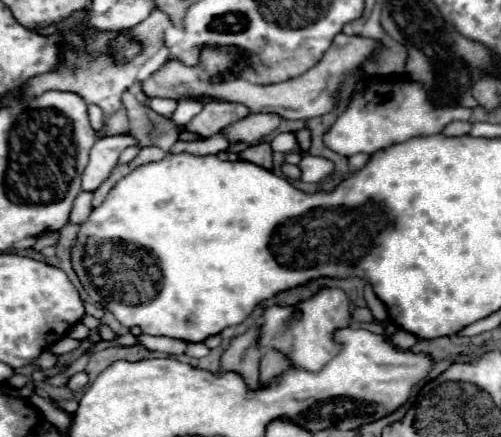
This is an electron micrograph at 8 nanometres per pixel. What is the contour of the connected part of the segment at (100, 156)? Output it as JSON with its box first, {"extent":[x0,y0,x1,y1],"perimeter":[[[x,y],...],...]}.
{"extent":[82,134,138,192],"perimeter":[[[114,134],[98,138],[90,150],[90,162],[82,174],[82,190],[94,192],[112,172],[118,162],[118,156],[130,144],[138,144],[138,140],[130,134]]]}

